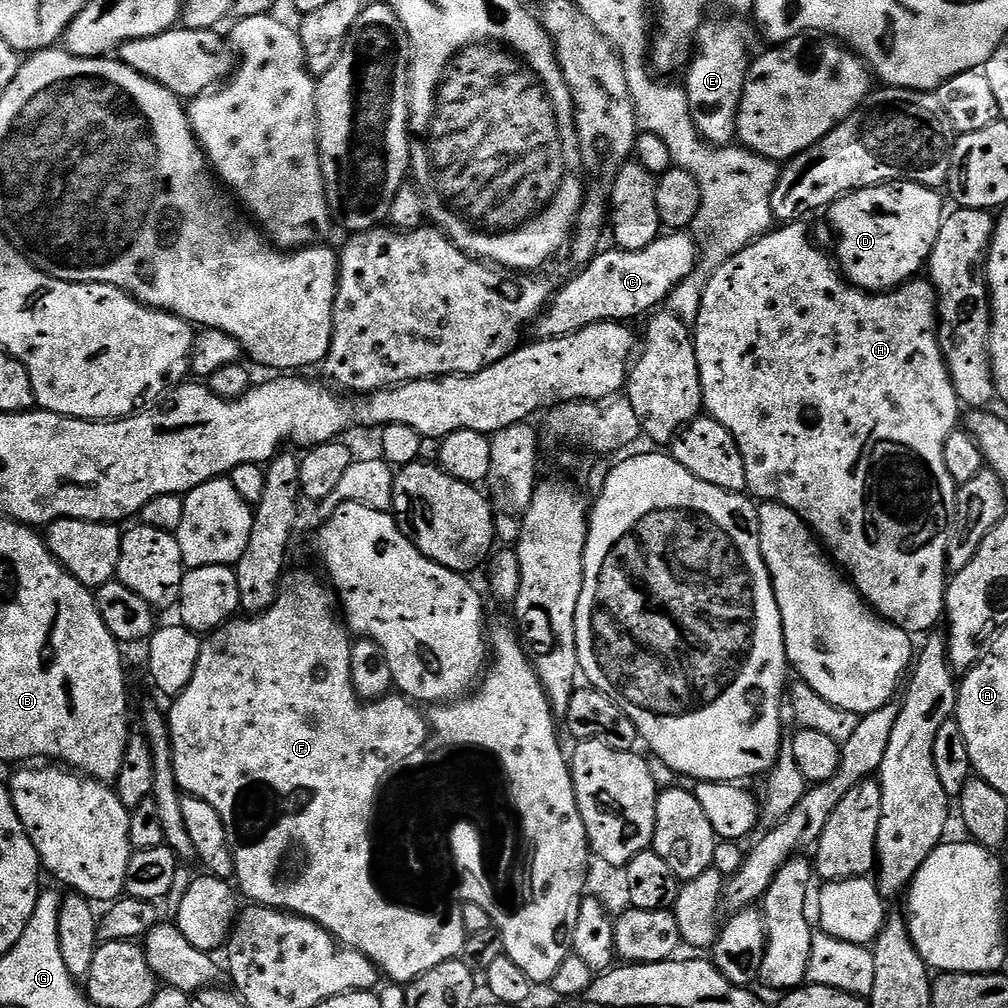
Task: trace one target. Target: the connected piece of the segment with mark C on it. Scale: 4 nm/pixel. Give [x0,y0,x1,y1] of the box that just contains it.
[534,230,702,340]

